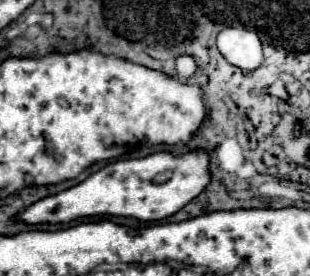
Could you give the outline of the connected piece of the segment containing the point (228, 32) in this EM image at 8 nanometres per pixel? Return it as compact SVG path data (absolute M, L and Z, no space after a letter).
M226 28L218 34L220 54L242 70L256 70L264 64L262 42L256 32L246 28Z

